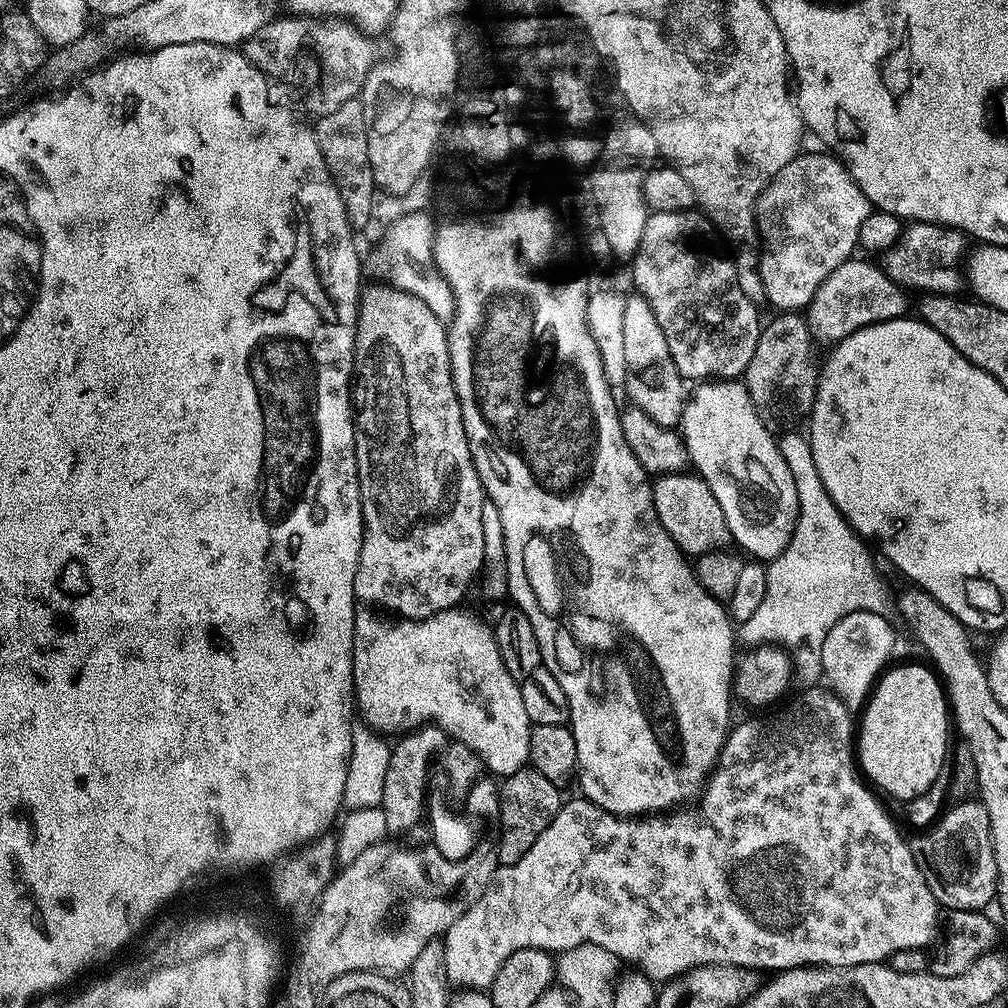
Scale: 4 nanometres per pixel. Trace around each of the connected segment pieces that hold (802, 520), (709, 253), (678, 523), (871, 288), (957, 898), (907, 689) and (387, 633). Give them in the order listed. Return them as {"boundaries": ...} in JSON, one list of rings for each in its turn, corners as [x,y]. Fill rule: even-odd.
{"boundaries":[[[[788,430],[779,437],[778,445],[783,461],[793,475],[798,518],[786,550],[767,565],[766,598],[762,598],[758,611],[739,625],[739,639],[743,643],[745,640],[748,646],[766,644],[770,634],[764,630],[772,628],[776,622],[794,626],[802,622],[808,622],[810,626],[810,622],[816,622],[816,636],[824,640],[824,628],[834,627],[843,616],[850,614],[848,608],[855,612],[886,608],[885,588],[876,584],[876,576],[881,569],[872,561],[869,545],[852,531],[844,521],[844,515],[834,506],[830,494],[826,494],[826,486],[822,486],[822,478],[818,478],[818,466],[814,466],[812,441],[803,431]],[[816,588],[820,588],[820,592],[816,592]],[[824,604],[828,604],[828,608],[824,608]]],[[[699,211],[652,212],[646,222],[646,230],[642,230],[642,242],[630,260],[635,291],[650,302],[654,318],[658,318],[658,326],[662,326],[662,334],[666,334],[670,358],[674,358],[674,366],[678,366],[681,376],[688,382],[743,377],[746,366],[750,366],[754,346],[758,346],[762,327],[757,301],[742,294],[735,264],[716,249],[712,236],[714,229],[708,223],[708,217]]],[[[691,471],[657,475],[652,484],[652,504],[661,526],[671,534],[686,554],[699,556],[702,553],[717,551],[731,543],[725,514],[722,513],[718,498],[714,498],[714,490],[710,490],[704,479]]],[[[841,259],[836,265],[834,274],[830,274],[830,278],[826,278],[826,282],[822,282],[822,286],[818,286],[814,298],[807,306],[806,319],[813,341],[820,346],[823,344],[835,346],[842,338],[846,338],[866,326],[887,320],[899,320],[907,313],[904,311],[908,308],[908,300],[904,296],[907,296],[905,289],[894,283],[879,263],[871,264],[868,260]]],[[[979,799],[953,803],[935,824],[915,835],[908,840],[908,845],[918,870],[922,870],[922,878],[926,878],[926,886],[930,886],[930,894],[934,894],[941,909],[978,912],[996,900],[998,866],[994,862],[990,818]]],[[[900,664],[897,668],[891,668],[889,667],[877,679],[859,717],[858,764],[863,775],[881,793],[889,792],[894,799],[907,802],[918,798],[918,794],[923,794],[934,782],[934,778],[938,778],[938,770],[946,767],[946,761],[950,756],[950,744],[948,748],[950,705],[946,699],[944,685],[931,667],[923,668],[920,664]]],[[[368,606],[361,607],[354,618],[354,704],[359,719],[361,716],[367,727],[388,738],[421,726],[438,727],[455,743],[470,746],[487,771],[489,768],[497,778],[503,778],[529,763],[530,734],[534,725],[522,703],[520,684],[502,662],[495,631],[462,609],[457,606],[425,620],[405,620],[381,614]]]]}

